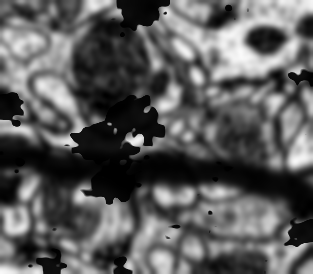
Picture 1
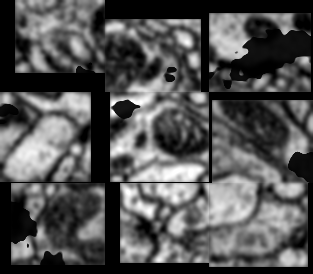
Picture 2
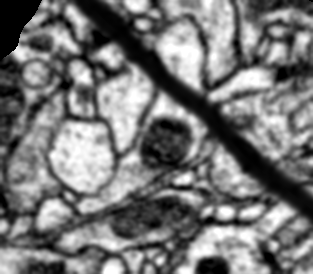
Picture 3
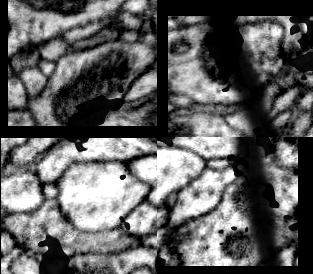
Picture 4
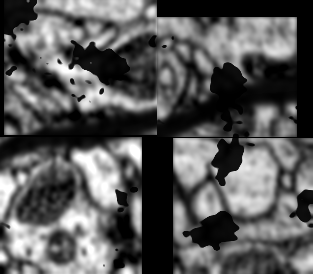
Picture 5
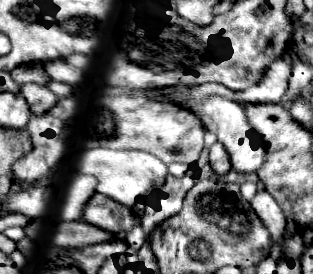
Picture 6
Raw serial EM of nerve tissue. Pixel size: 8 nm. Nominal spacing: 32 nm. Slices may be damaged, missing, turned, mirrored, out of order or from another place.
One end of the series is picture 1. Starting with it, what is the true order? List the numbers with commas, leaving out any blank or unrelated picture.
1, 2, 3, 6, 4, 5

